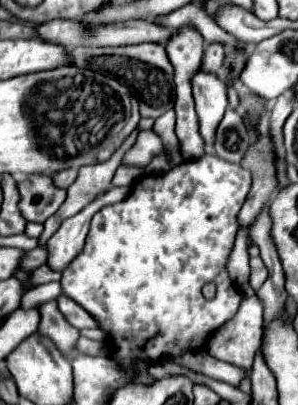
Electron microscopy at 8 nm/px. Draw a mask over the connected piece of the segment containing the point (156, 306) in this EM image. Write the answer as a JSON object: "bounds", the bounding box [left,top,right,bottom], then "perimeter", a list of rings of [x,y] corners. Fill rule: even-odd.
{"bounds":[62,155,250,383],"perimeter":[[[204,155],[196,161],[186,161],[186,163],[180,163],[178,167],[174,167],[172,171],[164,173],[164,175],[144,175],[132,189],[132,193],[128,195],[128,199],[124,199],[122,203],[116,203],[116,205],[108,205],[104,207],[102,211],[98,211],[94,217],[92,217],[92,225],[90,225],[90,233],[86,237],[86,247],[82,249],[82,253],[62,271],[62,291],[66,297],[74,299],[76,303],[80,303],[88,313],[96,315],[96,319],[100,321],[102,329],[108,333],[108,339],[110,339],[110,345],[112,345],[112,357],[118,361],[118,363],[138,363],[138,367],[142,369],[140,375],[138,375],[138,383],[152,383],[154,379],[150,379],[146,375],[146,367],[154,361],[158,361],[160,357],[164,355],[172,355],[172,353],[184,353],[188,349],[196,349],[200,347],[206,337],[216,331],[222,323],[226,323],[240,307],[240,291],[236,289],[236,285],[232,283],[232,279],[228,277],[224,265],[226,265],[226,259],[232,251],[232,245],[234,245],[234,237],[236,237],[236,229],[238,229],[238,223],[236,223],[236,215],[248,195],[248,189],[250,189],[250,173],[246,169],[242,169],[240,165],[236,163],[228,163],[216,155]],[[206,283],[214,283],[216,285],[216,295],[214,299],[206,299],[202,295],[202,287]]]}

